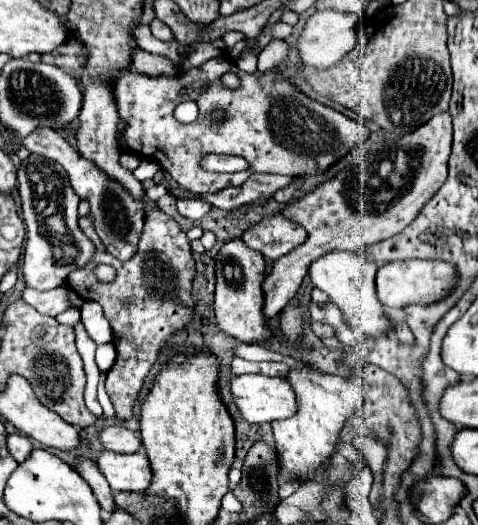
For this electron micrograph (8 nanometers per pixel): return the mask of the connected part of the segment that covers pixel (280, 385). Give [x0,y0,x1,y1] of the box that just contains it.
[229,373,297,423]

